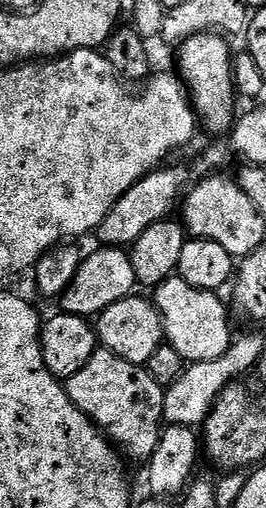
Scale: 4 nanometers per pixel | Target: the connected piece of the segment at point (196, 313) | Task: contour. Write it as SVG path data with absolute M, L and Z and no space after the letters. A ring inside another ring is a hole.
M175 276L162 282L156 288L156 294L156 305L162 314L162 322L166 325L165 341L172 348L176 348L176 352L180 352L180 356L184 356L187 363L215 362L220 360L220 356L224 356L224 352L230 350L232 314L227 303L225 306L215 291L192 288L192 284Z

